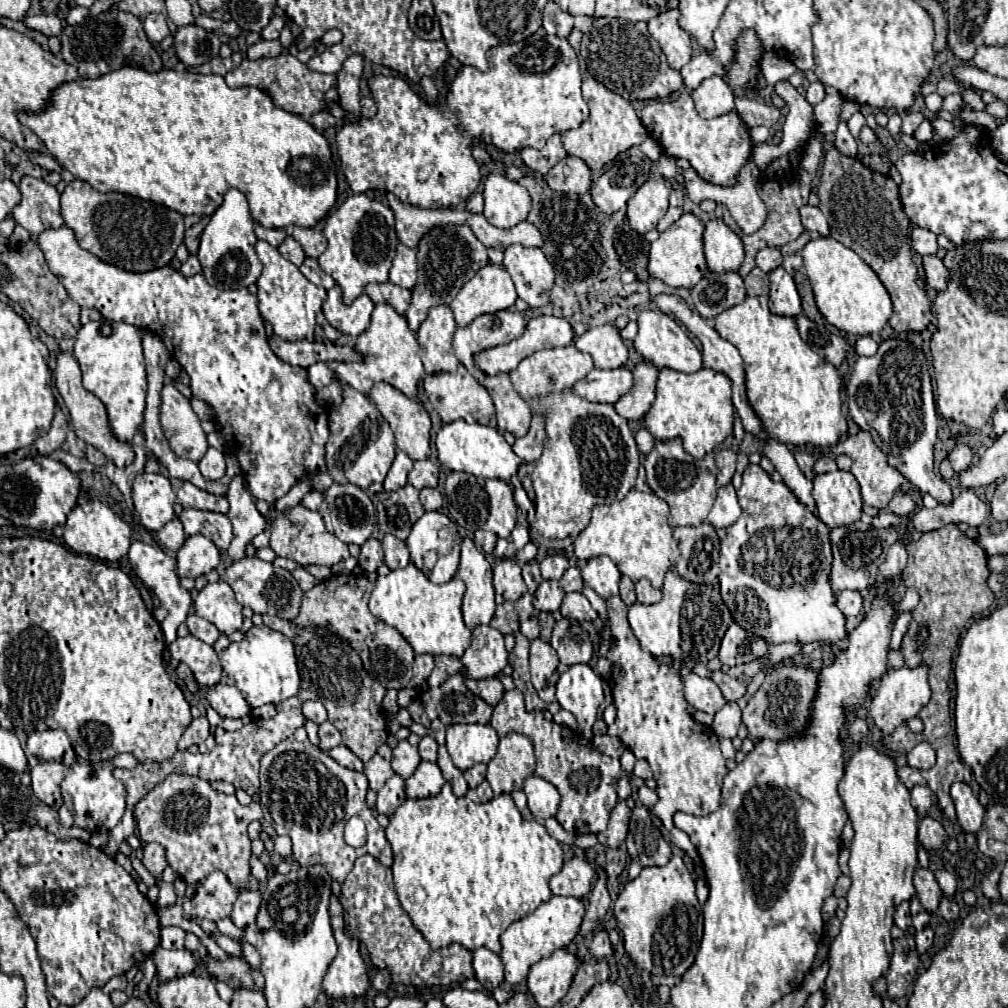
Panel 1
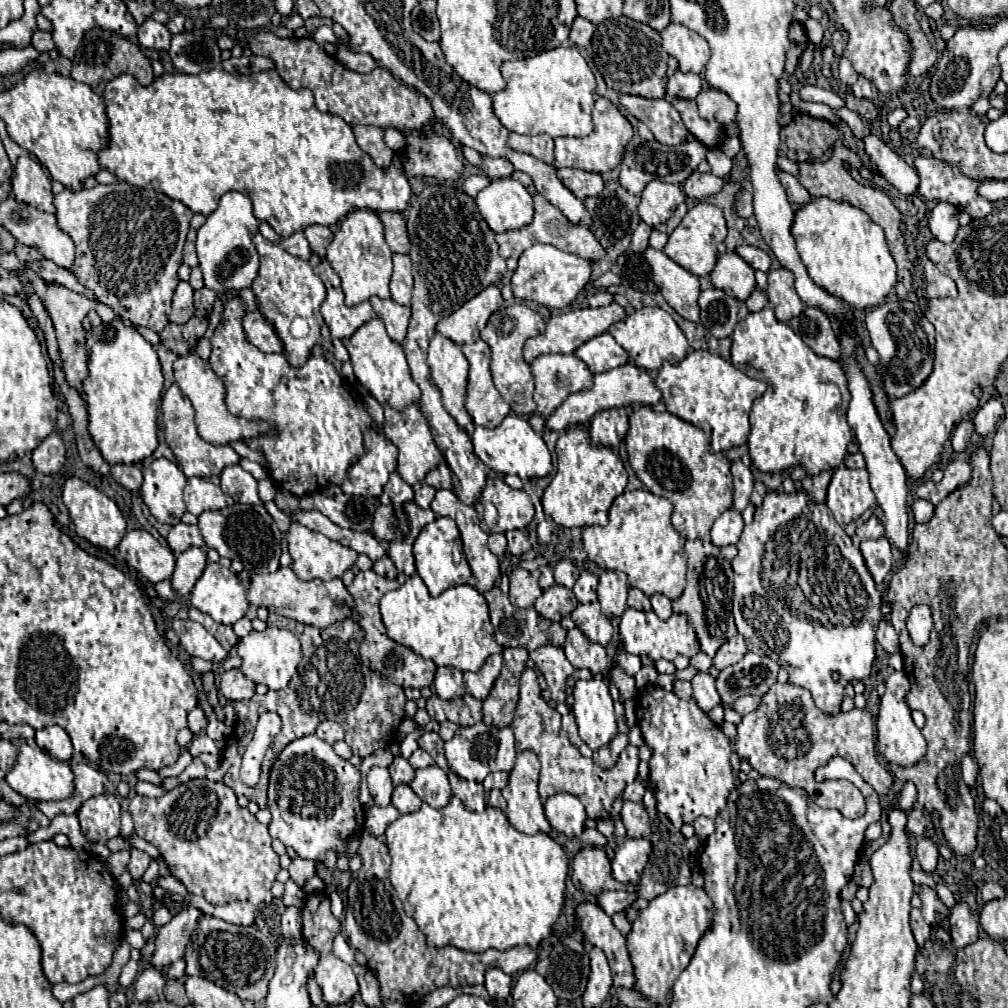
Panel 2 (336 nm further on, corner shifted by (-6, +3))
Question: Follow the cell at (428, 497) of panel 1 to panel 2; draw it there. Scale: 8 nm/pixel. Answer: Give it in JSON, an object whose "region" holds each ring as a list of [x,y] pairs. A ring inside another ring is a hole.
{"region":[[[420,484],[416,488],[416,494],[414,494],[414,502],[420,506],[420,508],[430,508],[430,502],[434,500],[434,494],[436,490],[428,484]]]}

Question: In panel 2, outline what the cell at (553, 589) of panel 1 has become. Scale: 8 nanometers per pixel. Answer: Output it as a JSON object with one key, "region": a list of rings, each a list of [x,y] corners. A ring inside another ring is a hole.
{"region":[[[558,584],[548,588],[534,604],[536,612],[542,618],[548,618],[552,622],[560,622],[562,618],[570,616],[576,606],[578,606],[578,600],[576,600],[574,592],[564,586],[558,586]]]}

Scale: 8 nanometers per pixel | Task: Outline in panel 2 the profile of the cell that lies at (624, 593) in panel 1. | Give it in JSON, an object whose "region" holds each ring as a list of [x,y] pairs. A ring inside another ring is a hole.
{"region":[[[630,588],[628,590],[628,606],[636,608],[636,610],[642,610],[642,612],[650,612],[652,610],[648,596],[638,588]]]}

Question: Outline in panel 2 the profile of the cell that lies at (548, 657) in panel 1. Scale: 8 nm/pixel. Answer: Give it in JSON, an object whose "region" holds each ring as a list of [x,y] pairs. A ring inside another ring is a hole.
{"region":[[[542,646],[530,652],[530,658],[544,674],[548,690],[552,692],[552,700],[564,702],[566,700],[566,680],[574,674],[572,664],[564,656],[564,650],[558,646]]]}

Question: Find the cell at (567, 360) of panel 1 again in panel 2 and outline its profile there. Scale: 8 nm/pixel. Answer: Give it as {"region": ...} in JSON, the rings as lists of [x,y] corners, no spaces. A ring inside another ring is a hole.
{"region":[[[544,354],[544,356],[538,356],[532,362],[532,374],[534,374],[534,382],[536,382],[534,402],[538,404],[538,412],[544,418],[548,418],[568,398],[568,394],[582,392],[582,390],[588,390],[592,386],[592,372],[574,354]]]}

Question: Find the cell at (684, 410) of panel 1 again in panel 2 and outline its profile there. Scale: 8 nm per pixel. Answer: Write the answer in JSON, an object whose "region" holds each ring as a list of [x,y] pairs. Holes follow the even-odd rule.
{"region":[[[692,350],[682,362],[670,364],[664,362],[656,386],[662,392],[662,400],[670,414],[694,424],[712,438],[712,452],[724,452],[734,446],[740,446],[748,440],[750,432],[750,408],[756,398],[766,390],[766,384],[754,380],[734,368],[728,360],[712,354],[708,350]]]}

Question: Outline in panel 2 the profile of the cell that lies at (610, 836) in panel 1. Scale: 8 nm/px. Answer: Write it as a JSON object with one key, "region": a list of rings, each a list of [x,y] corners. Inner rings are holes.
{"region":[[[626,800],[620,816],[622,816],[622,822],[626,826],[628,838],[648,838],[650,836],[652,822],[648,818],[648,812],[646,812],[644,804],[636,804],[636,802]]]}

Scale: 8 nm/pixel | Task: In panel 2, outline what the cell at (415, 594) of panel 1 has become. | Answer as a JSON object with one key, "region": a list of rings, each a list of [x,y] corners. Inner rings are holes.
{"region":[[[414,574],[398,590],[388,592],[380,600],[380,612],[388,636],[394,642],[410,648],[426,660],[432,660],[436,666],[452,666],[460,672],[478,672],[488,656],[502,652],[502,646],[494,638],[486,598],[470,584],[452,586],[434,598],[428,594],[422,578]]]}

